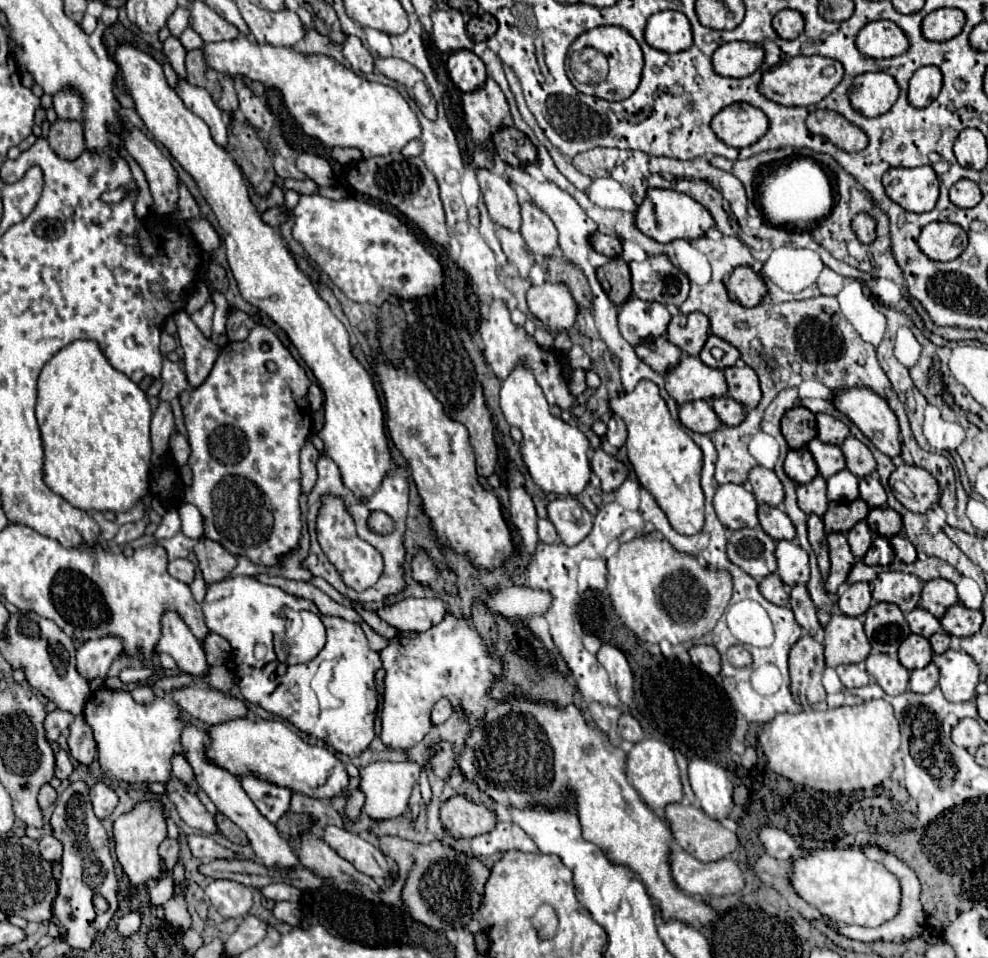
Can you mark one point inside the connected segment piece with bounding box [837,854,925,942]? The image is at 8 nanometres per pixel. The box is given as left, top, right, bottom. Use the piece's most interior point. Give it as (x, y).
(909, 921)

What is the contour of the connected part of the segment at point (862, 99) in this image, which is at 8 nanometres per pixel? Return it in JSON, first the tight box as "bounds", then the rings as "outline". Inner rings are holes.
{"bounds":[847,72,899,118],"outline":[[[867,72],[855,76],[847,96],[859,114],[875,118],[889,112],[899,96],[899,86],[887,72]]]}

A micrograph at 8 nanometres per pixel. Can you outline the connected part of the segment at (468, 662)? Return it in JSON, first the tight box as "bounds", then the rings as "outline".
{"bounds":[379,612,503,750],"outline":[[[451,612],[425,634],[391,638],[379,656],[385,670],[383,730],[379,736],[385,746],[395,750],[409,750],[429,734],[429,714],[439,698],[449,698],[457,712],[467,712],[465,722],[471,730],[481,726],[487,712],[483,698],[503,674],[501,660],[491,654],[485,640],[475,632],[473,622],[469,618],[457,618]]]}

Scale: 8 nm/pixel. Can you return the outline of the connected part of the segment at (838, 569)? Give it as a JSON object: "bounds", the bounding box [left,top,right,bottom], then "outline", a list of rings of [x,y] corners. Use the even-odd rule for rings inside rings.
{"bounds":[825,532,855,594],"outline":[[[831,532],[827,536],[827,542],[829,542],[829,556],[831,556],[831,572],[825,580],[825,588],[827,592],[837,594],[839,586],[845,584],[851,566],[855,564],[855,556],[851,554],[851,548],[843,534]]]}

